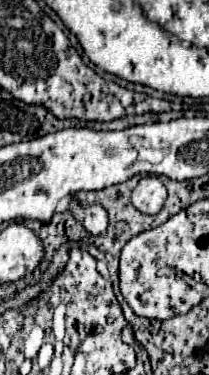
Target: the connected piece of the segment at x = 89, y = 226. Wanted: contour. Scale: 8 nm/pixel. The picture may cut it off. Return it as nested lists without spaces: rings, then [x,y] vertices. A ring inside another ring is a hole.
[[[72,196],[72,200],[70,200],[70,212],[76,214],[80,224],[92,236],[100,236],[108,228],[108,212],[100,204],[84,204],[84,202],[80,202],[80,200],[76,200]]]

